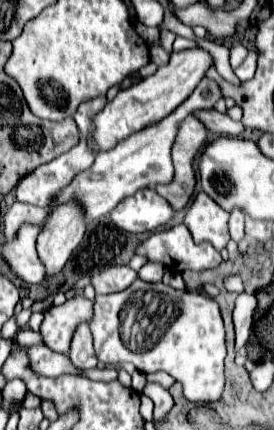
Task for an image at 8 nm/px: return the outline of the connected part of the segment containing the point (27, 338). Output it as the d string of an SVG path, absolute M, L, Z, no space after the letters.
M31 329L20 330L16 337L17 343L22 346L29 346L33 344L43 344L43 339L39 332Z

